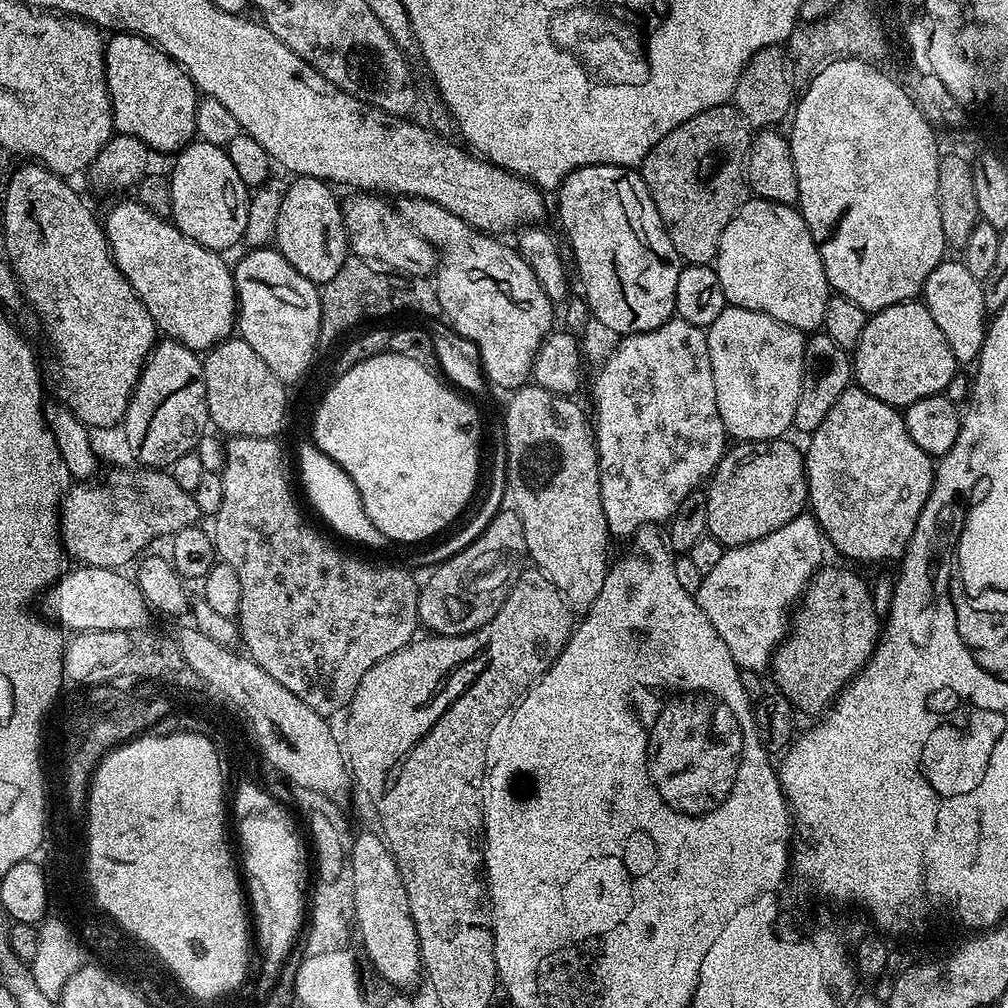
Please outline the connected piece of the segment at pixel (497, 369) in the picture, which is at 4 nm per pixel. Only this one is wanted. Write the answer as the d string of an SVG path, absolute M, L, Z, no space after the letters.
M402 196L395 201L394 207L402 222L406 222L406 226L410 226L410 230L414 230L418 238L436 249L438 263L434 285L441 310L447 323L477 347L487 383L492 386L497 384L500 388L508 388L507 390L525 387L532 375L532 360L554 328L554 305L548 299L546 290L542 290L538 278L534 278L534 270L526 266L526 262L511 243L503 244L500 241L503 239L470 227L462 218L450 214L450 210L442 210L438 202L430 202L417 196Z

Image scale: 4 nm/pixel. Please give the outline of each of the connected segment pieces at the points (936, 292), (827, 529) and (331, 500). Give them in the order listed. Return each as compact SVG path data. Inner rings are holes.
M945 258L926 278L922 293L922 302L930 310L930 318L942 330L946 342L950 342L950 350L954 350L954 358L961 365L971 365L980 359L980 351L984 345L986 331L986 311L983 304L983 288L981 281L966 270L966 266L959 260Z
M850 386L844 391L842 398L834 402L830 414L826 414L826 418L822 421L822 426L818 426L818 430L810 433L809 440L812 441L809 442L808 448L806 447L804 458L804 469L808 472L808 502L811 515L815 516L816 521L820 523L820 530L824 533L827 543L831 547L833 544L846 559L857 560L860 564L884 564L887 560L899 561L914 534L914 526L922 514L922 506L926 506L926 498L932 489L934 475L933 457L928 456L926 450L921 450L914 443L914 438L910 438L910 430L906 430L906 422L901 409L890 407L886 402L874 398L874 394L866 394L866 390L858 386Z
M306 440L298 448L298 476L302 478L304 490L315 510L342 536L364 546L380 548L387 540L362 505L361 495L353 479L328 455L317 447L315 441Z

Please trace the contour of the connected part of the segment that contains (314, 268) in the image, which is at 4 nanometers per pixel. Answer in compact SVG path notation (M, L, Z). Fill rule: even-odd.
M309 176L295 177L282 198L282 211L278 214L278 230L274 241L286 262L290 262L290 266L294 266L302 278L317 286L330 282L350 255L344 209L331 190L329 181Z

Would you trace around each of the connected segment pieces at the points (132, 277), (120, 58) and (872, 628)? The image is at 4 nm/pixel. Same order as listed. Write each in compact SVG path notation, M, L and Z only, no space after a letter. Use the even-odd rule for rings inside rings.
M135 198L118 201L109 210L108 217L103 217L102 223L118 270L122 270L134 294L138 294L150 318L154 318L157 329L165 337L176 340L200 354L233 335L238 324L236 284L232 281L233 269L224 261L225 257L221 253L212 252L198 242L186 238L186 234L176 229L175 224L163 216L156 216Z
M130 32L107 37L104 73L112 103L112 126L119 135L141 140L153 153L179 153L196 133L198 89L188 71L156 44Z
M821 567L800 597L790 616L788 635L773 652L770 665L772 680L780 687L777 688L779 695L786 697L797 713L816 716L812 718L823 717L841 690L862 671L876 649L882 631L882 616L876 613L876 604L872 601L867 582L848 568L828 567Z

